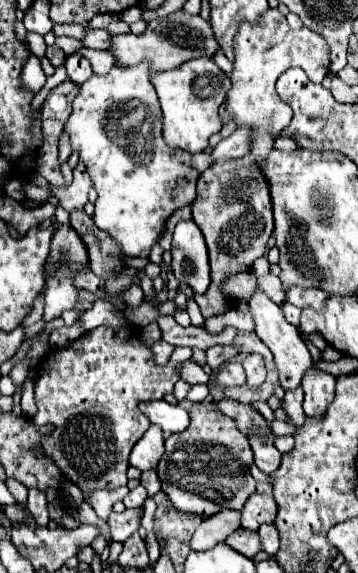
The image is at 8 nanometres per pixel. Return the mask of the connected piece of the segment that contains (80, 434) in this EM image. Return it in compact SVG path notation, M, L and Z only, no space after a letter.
M98 327L88 333L84 333L80 339L76 339L70 347L64 349L52 349L48 357L38 365L36 375L36 407L38 413L32 417L32 423L36 427L52 425L52 431L42 435L42 449L46 455L58 465L62 475L80 487L80 491L86 495L96 489L118 489L126 487L126 469L130 467L128 457L138 443L138 439L148 431L150 421L138 411L138 403L150 401L150 399L162 399L166 393L172 393L174 383L180 379L176 373L176 367L190 359L192 349L180 347L176 351L176 357L172 355L166 367L158 367L152 359L152 351L140 341L138 327L122 327L122 329L110 329L110 327Z

